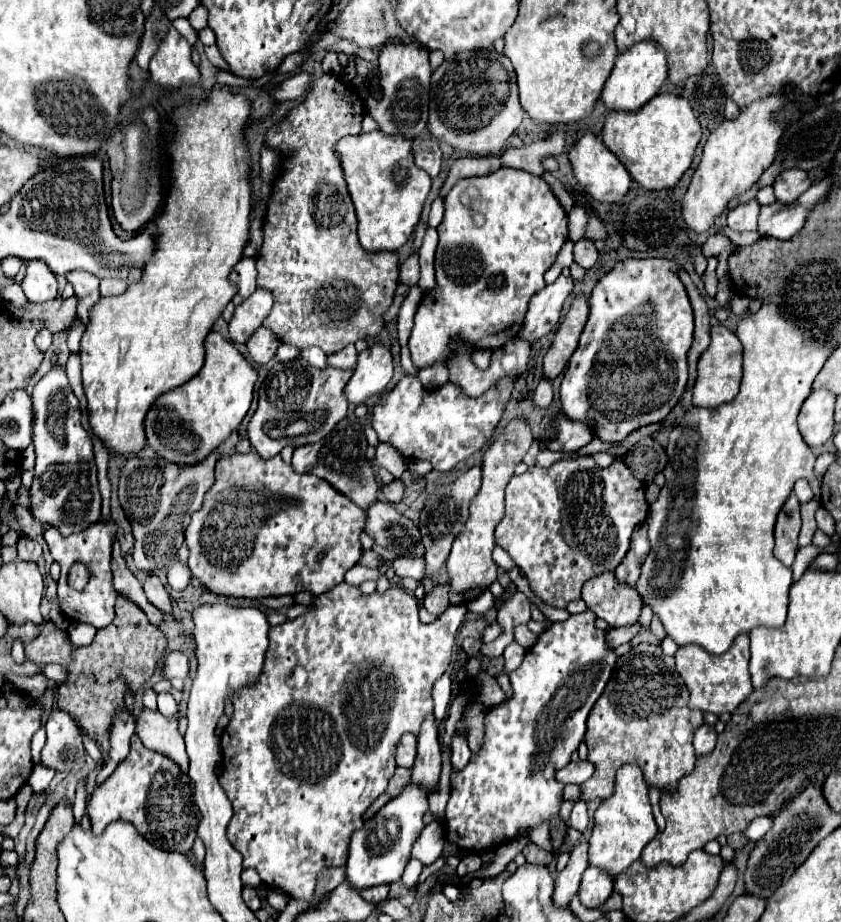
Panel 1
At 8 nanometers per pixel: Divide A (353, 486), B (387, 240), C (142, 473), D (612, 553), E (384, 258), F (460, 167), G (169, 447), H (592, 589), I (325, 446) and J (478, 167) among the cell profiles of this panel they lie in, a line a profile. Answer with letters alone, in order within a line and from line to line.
A I
B
C
D
E
F J
G
H

